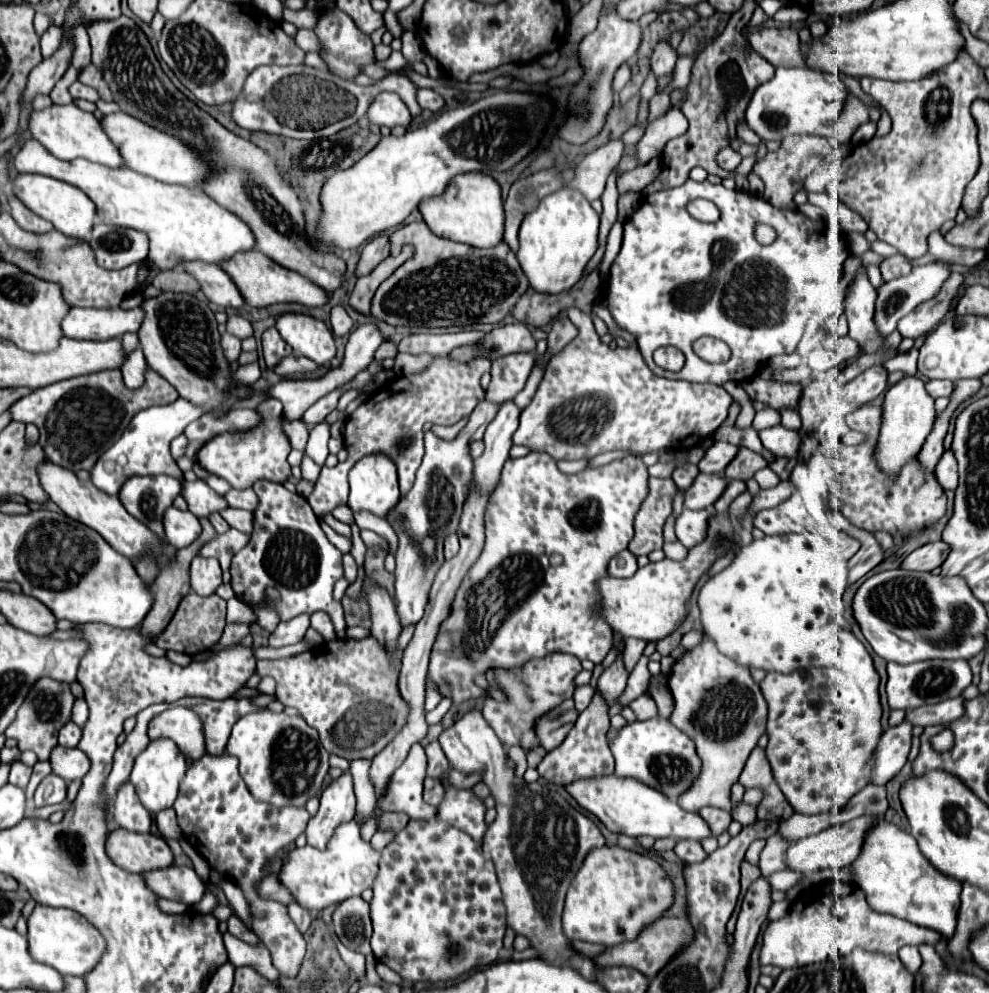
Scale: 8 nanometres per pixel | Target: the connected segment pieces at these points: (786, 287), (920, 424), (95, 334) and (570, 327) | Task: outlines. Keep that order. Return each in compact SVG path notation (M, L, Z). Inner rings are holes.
M687 179L681 187L651 193L643 197L637 211L623 225L621 251L611 265L609 277L603 283L609 313L613 315L619 329L629 331L637 339L639 351L653 373L667 379L683 379L691 383L743 383L751 379L757 373L755 369L759 369L759 365L771 357L795 351L803 335L803 327L813 313L811 301L827 301L829 295L833 295L833 289L837 289L839 299L839 281L843 277L843 261L847 259L849 249L791 249L791 241L797 245L811 245L813 233L817 233L819 241L821 229L825 231L823 223L807 219L797 209L775 209L759 195L725 189L723 185L711 185L709 181L697 183ZM697 197L709 199L719 207L721 219L717 223L707 225L687 213L687 203ZM757 223L771 225L777 231L777 239L769 247L753 241ZM703 335L725 341L731 349L731 359L725 363L707 363L697 357L691 351L691 343ZM665 345L673 345L685 353L687 361L679 373L669 373L655 365L653 351Z
M905 375L885 393L883 425L877 445L877 463L885 473L897 473L909 459L913 459L921 451L921 445L933 427L935 415L937 411L933 397L929 397L929 393L925 391L925 383L915 375Z
M73 307L61 321L63 335L105 341L139 329L139 309L81 309Z
M563 317L553 321L553 329L549 333L547 343L549 343L549 349L553 349L553 353L559 353L575 337L577 337L577 327L567 317Z

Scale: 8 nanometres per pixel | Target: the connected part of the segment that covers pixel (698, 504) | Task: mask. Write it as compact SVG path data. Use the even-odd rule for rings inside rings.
M699 473L697 479L693 481L693 485L685 491L685 507L693 509L693 511L707 509L725 491L725 485L727 485L727 481L717 475Z

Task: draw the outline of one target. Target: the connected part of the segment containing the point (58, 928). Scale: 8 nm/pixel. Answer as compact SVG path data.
M35 905L27 925L29 925L27 939L29 939L31 957L39 963L55 967L61 975L83 977L85 973L89 973L89 969L93 969L93 965L97 965L97 961L101 961L105 953L105 939L101 937L99 929L89 925L85 917L81 917L73 909Z

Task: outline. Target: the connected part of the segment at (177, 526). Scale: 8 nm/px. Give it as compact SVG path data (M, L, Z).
M169 507L165 511L163 527L165 527L167 541L177 549L191 545L201 533L201 525L197 517L191 511L179 511L175 507Z

